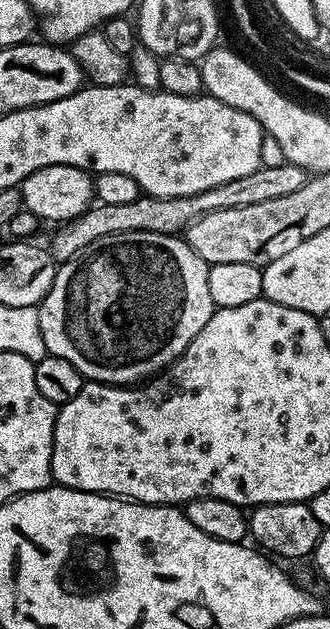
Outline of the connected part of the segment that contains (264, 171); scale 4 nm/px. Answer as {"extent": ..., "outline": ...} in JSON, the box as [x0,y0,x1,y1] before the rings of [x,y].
{"extent":[49,163,309,262],"outline":[[[264,163],[245,178],[235,178],[225,186],[215,186],[213,190],[205,190],[196,196],[157,198],[140,194],[133,202],[124,202],[121,206],[96,203],[76,220],[68,220],[60,227],[63,229],[52,238],[51,244],[49,243],[50,254],[56,262],[71,260],[78,252],[85,250],[85,246],[97,242],[97,238],[122,232],[152,232],[166,236],[183,234],[194,220],[205,214],[213,214],[213,210],[233,210],[233,206],[254,206],[257,202],[269,202],[273,198],[286,198],[288,194],[297,194],[297,190],[305,186],[309,173],[296,164],[278,163]]]}

